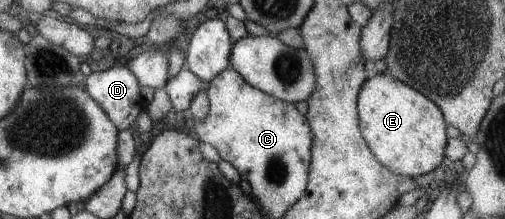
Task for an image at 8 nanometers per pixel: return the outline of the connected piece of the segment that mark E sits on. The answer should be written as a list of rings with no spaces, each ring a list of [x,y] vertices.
[[[379,72],[363,82],[357,111],[363,139],[373,150],[375,158],[391,172],[417,179],[442,164],[449,142],[448,125],[441,108],[421,92],[393,78],[388,72]]]

